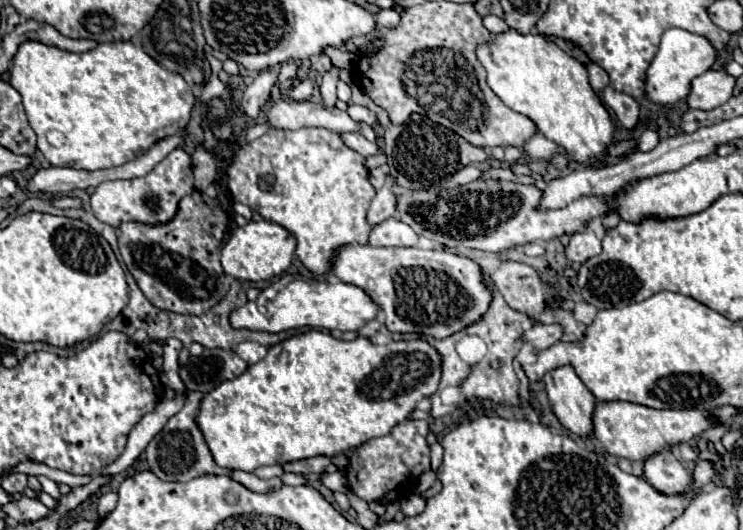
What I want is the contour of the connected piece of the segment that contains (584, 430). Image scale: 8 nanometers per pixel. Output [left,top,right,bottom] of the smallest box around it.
[545,367,595,437]

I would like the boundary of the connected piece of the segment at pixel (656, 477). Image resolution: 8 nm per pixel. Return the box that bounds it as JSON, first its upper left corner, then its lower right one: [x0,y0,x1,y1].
[645,449,691,495]

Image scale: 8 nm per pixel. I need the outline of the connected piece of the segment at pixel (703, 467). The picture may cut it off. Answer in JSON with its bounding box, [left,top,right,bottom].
[693,461,715,489]

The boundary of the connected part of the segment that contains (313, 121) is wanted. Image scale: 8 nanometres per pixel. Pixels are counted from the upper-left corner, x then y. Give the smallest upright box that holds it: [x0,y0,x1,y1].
[267,101,361,133]

